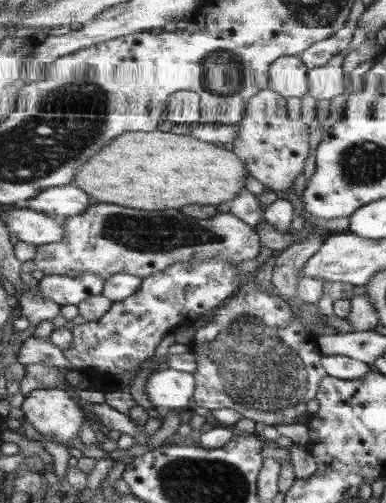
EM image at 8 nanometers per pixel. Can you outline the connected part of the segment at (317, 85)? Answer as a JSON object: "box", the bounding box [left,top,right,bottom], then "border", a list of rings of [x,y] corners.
{"box":[308,56,345,100],"border":[[[335,56],[326,66],[309,69],[308,95],[317,100],[331,100],[343,94],[343,64],[345,57]]]}

